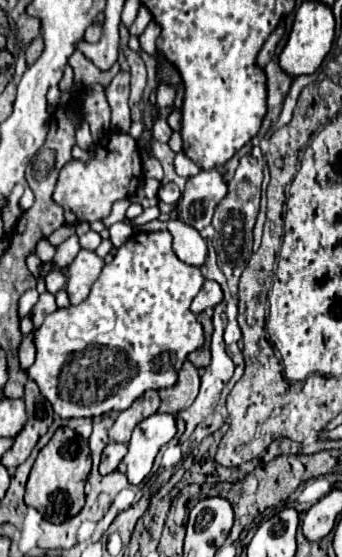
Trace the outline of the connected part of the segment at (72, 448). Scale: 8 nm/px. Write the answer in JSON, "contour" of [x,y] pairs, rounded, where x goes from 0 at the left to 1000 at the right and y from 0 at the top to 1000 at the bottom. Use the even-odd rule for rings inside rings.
{"contour":[[[170,768],[152,790],[117,808],[94,837],[70,901],[105,912],[152,941],[181,941],[205,934],[246,908],[246,869],[263,851],[263,840],[269,840],[269,822],[257,794],[222,783],[205,768]]]}

